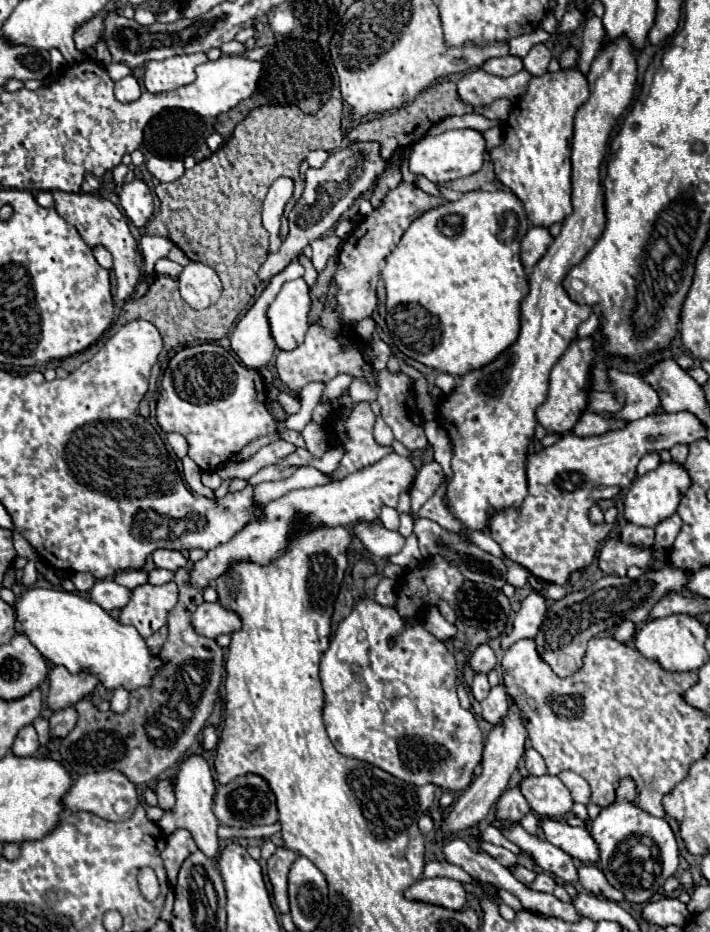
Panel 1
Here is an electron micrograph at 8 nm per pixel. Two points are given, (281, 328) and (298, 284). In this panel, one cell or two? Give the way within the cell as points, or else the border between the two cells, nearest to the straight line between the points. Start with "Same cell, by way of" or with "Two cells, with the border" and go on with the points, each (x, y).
Same cell, by way of (286, 305)

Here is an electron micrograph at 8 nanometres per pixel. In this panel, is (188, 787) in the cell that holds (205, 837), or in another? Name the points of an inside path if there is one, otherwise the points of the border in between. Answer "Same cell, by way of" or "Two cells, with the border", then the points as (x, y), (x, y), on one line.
Same cell, by way of (197, 812)

